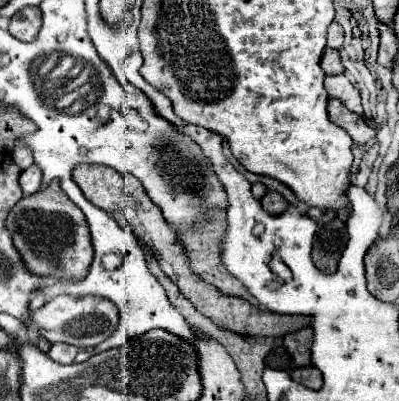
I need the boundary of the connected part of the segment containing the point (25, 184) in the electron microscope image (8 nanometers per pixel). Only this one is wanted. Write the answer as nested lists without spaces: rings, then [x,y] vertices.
[[[32,164],[30,168],[26,168],[20,176],[20,186],[22,186],[22,192],[24,196],[28,194],[36,194],[42,186],[42,174],[40,174],[40,168],[36,164]]]

